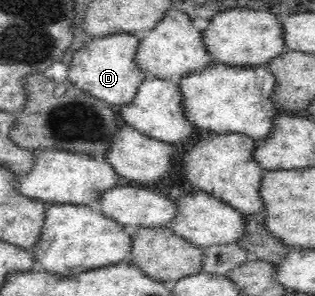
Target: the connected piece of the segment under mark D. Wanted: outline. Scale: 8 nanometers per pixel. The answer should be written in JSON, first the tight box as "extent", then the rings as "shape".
{"extent":[67,32,145,106],"shape":[[[139,32],[107,34],[103,38],[88,39],[85,46],[73,53],[73,59],[68,66],[67,82],[113,106],[123,106],[131,102],[140,83],[145,79],[135,65],[135,51],[143,38],[144,33]]]}

